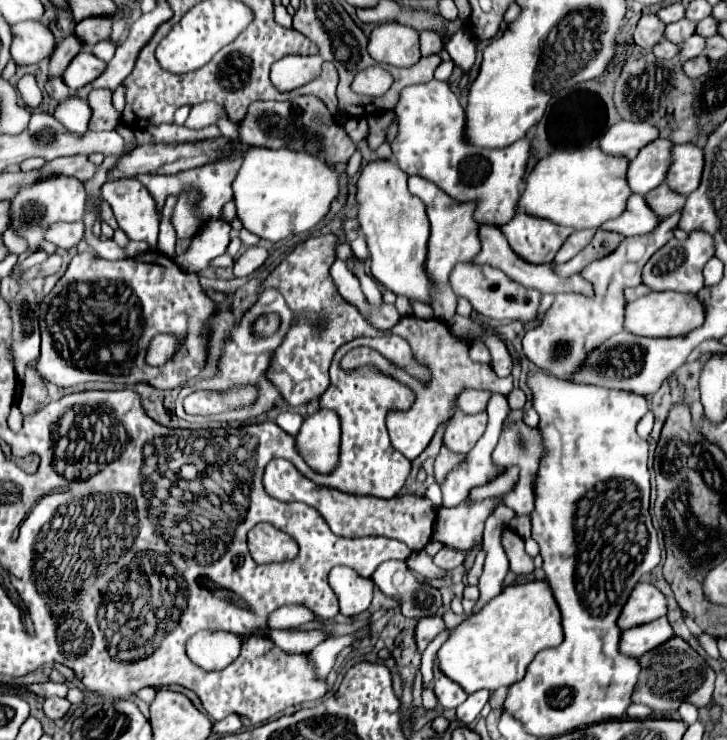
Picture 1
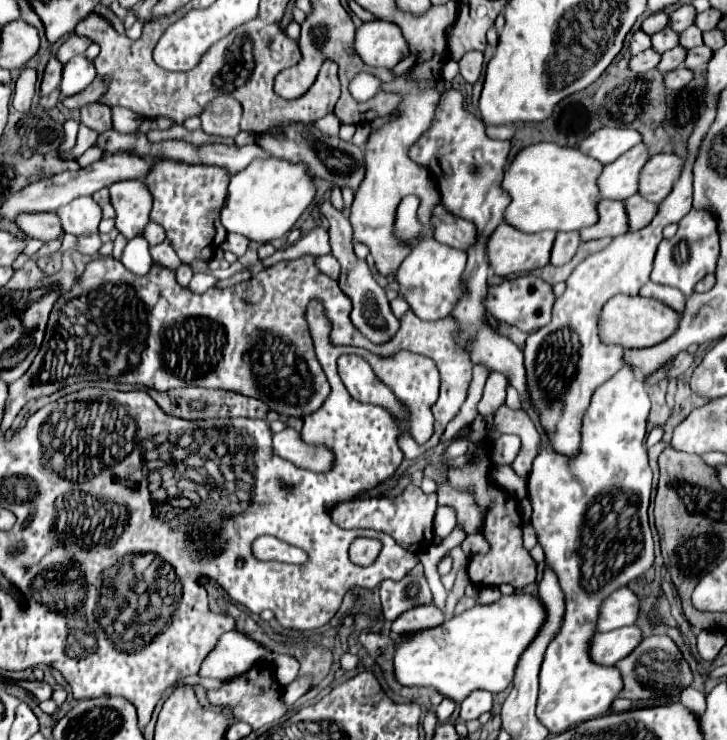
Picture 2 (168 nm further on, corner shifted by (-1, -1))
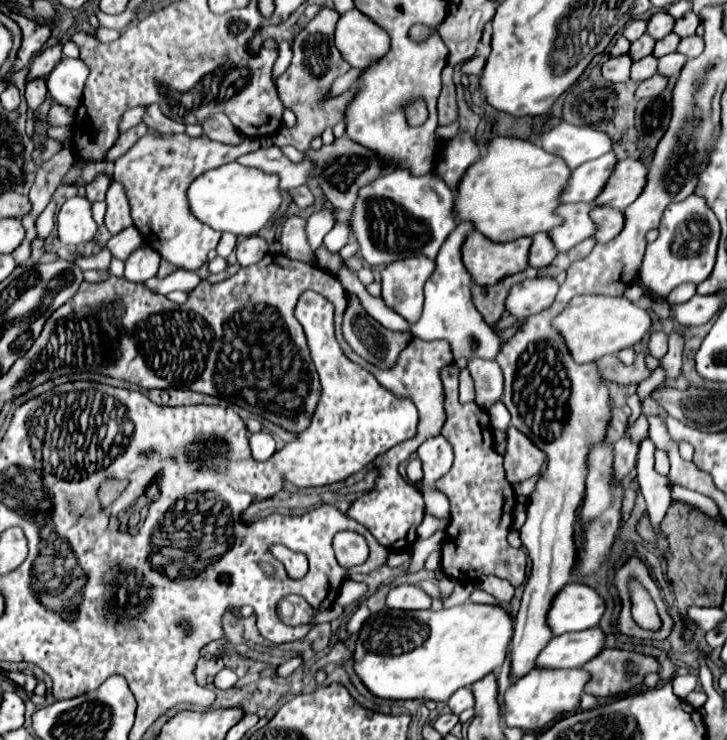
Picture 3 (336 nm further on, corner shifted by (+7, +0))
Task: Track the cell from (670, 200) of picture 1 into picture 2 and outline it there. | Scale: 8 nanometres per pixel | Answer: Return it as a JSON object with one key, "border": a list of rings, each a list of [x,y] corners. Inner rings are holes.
{"border":[[[639,193],[635,197],[629,197],[625,201],[625,205],[627,205],[627,213],[631,213],[631,231],[637,231],[637,229],[643,229],[645,225],[649,225],[659,209],[657,203],[647,201]]]}

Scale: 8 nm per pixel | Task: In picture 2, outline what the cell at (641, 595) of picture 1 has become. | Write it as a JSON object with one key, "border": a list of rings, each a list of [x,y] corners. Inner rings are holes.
{"border":[[[629,587],[617,589],[607,599],[607,605],[603,605],[603,613],[599,613],[597,631],[605,633],[625,625],[635,625],[639,619],[639,609],[641,609],[639,597]]]}

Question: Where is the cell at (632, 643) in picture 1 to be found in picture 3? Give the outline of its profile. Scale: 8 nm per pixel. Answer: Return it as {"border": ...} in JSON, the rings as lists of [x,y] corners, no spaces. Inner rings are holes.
{"border":[[[599,628],[553,636],[551,642],[539,652],[535,668],[581,668],[587,660],[595,658],[599,650],[603,650],[603,644],[605,634]]]}

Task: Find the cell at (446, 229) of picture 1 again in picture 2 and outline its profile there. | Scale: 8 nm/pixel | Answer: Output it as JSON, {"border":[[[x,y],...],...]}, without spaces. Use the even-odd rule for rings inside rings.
{"border":[[[431,227],[427,229],[425,237],[405,257],[405,261],[397,273],[397,281],[401,283],[401,295],[411,305],[415,315],[419,315],[421,319],[429,319],[429,321],[451,315],[451,311],[455,309],[455,305],[459,303],[459,299],[463,295],[463,289],[459,283],[461,283],[461,277],[465,271],[465,263],[467,263],[465,251],[453,249],[449,245],[435,241],[433,229]]]}

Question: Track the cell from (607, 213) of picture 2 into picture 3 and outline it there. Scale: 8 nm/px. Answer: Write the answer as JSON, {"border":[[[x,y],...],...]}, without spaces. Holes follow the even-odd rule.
{"border":[[[563,204],[555,208],[555,214],[561,216],[563,222],[551,228],[547,234],[559,252],[569,250],[581,240],[591,238],[595,234],[595,224],[591,224],[589,212],[589,204]]]}

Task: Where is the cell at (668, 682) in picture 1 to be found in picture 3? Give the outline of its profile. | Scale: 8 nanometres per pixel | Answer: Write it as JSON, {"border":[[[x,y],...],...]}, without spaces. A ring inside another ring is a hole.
{"border":[[[601,650],[583,666],[583,670],[589,672],[585,692],[607,698],[639,686],[643,676],[659,672],[659,666],[651,656],[625,650]]]}

